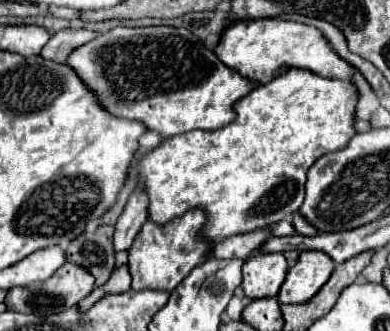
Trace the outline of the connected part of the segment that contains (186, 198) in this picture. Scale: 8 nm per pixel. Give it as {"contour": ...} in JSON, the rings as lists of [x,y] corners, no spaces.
{"contour":[[[287,70],[269,84],[259,84],[251,94],[235,104],[237,118],[219,130],[191,130],[167,138],[159,148],[145,154],[139,162],[141,182],[149,194],[149,220],[165,224],[189,208],[203,208],[209,218],[203,234],[217,242],[231,234],[251,232],[261,226],[273,226],[303,204],[305,176],[311,164],[327,154],[343,150],[357,134],[355,110],[359,90],[351,80],[321,78],[311,70]]]}

